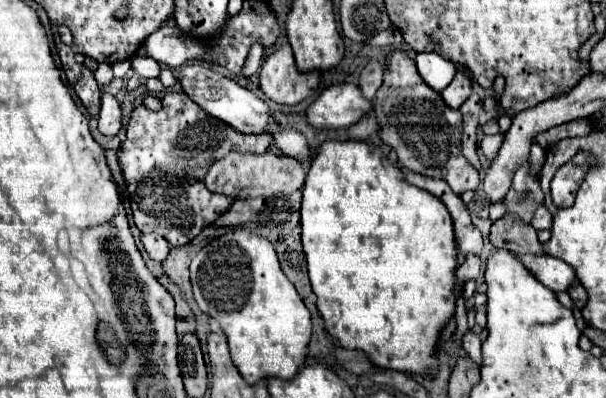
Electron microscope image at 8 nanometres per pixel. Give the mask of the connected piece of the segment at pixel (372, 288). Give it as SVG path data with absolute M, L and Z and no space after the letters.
M325 140L317 148L315 156L311 158L311 168L307 172L305 184L301 188L303 192L303 204L301 204L301 240L303 240L303 252L307 258L307 270L309 280L313 286L313 292L317 296L317 308L325 320L325 330L341 342L343 348L349 350L363 350L369 354L371 362L375 366L385 366L399 372L411 372L411 374L427 374L435 376L437 362L433 360L433 350L439 338L439 332L447 324L447 318L455 310L455 298L453 298L453 286L455 286L455 268L457 268L457 254L455 254L455 238L453 238L453 224L451 216L447 212L447 206L433 196L427 190L421 190L417 186L411 186L407 180L403 180L403 170L397 168L375 144L365 144L359 140Z

